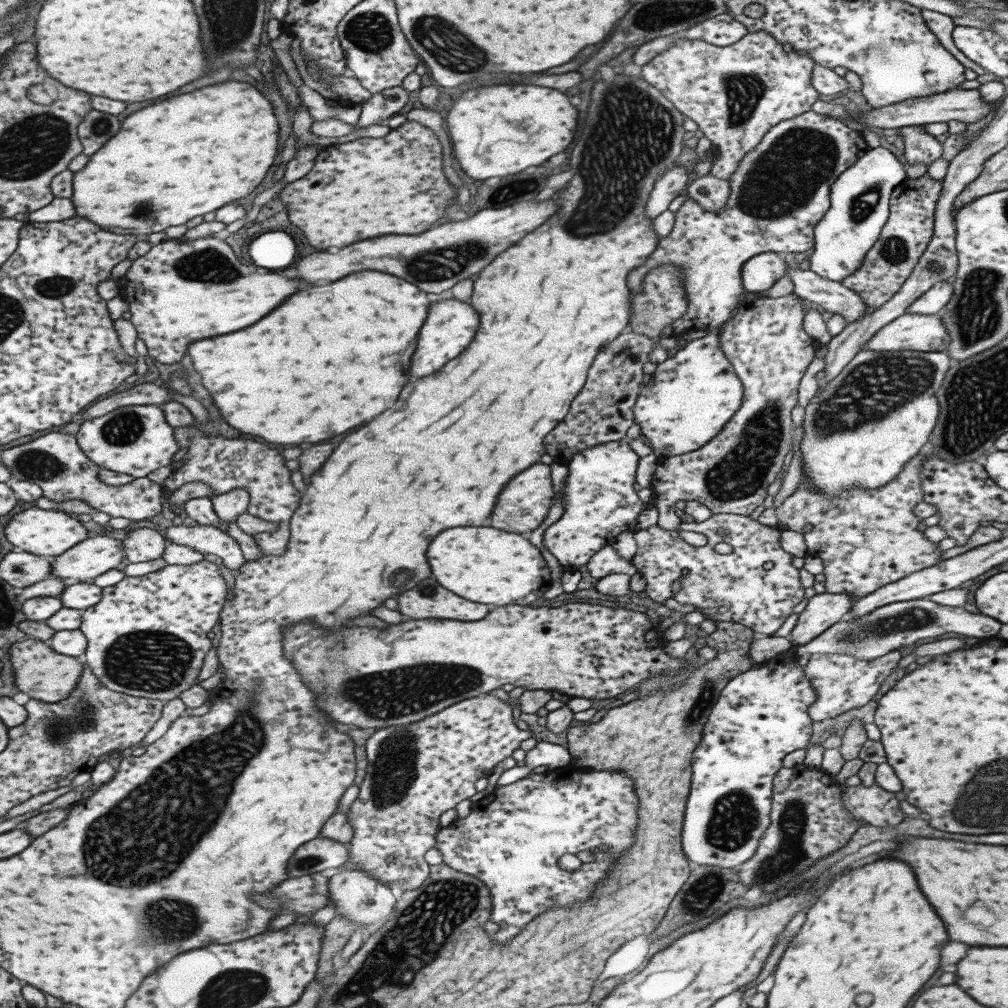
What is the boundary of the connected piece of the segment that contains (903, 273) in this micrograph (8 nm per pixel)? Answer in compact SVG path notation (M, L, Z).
M925 172L915 180L906 178L891 191L888 217L878 239L867 250L858 269L841 281L841 285L859 295L867 307L876 309L898 292L923 254L932 235L934 210L941 187L942 180L933 180Z

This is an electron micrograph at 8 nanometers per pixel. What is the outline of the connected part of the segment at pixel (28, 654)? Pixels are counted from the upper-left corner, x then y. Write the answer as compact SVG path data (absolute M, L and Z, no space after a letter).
M35 638L13 644L11 646L11 660L13 660L13 668L15 668L17 688L31 698L43 702L59 702L67 698L77 688L86 668L86 664L79 662L76 656L59 654L47 642Z

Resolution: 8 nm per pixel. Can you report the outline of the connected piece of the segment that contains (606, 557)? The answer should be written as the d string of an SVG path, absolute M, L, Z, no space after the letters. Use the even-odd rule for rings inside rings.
M605 545L598 550L593 557L586 563L587 572L596 579L609 574L626 574L631 577L636 572L636 568L631 562L621 559L611 548L611 545Z

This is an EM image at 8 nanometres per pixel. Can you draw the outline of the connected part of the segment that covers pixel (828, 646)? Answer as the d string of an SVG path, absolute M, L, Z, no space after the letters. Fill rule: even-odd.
M909 599L895 601L874 608L871 612L855 619L842 618L828 626L821 634L812 638L807 644L793 648L797 659L802 653L846 654L861 660L873 660L903 646L911 646L921 638L933 638L945 632L955 635L985 638L995 636L1001 626L994 618L969 614L963 607L943 606L929 599Z

